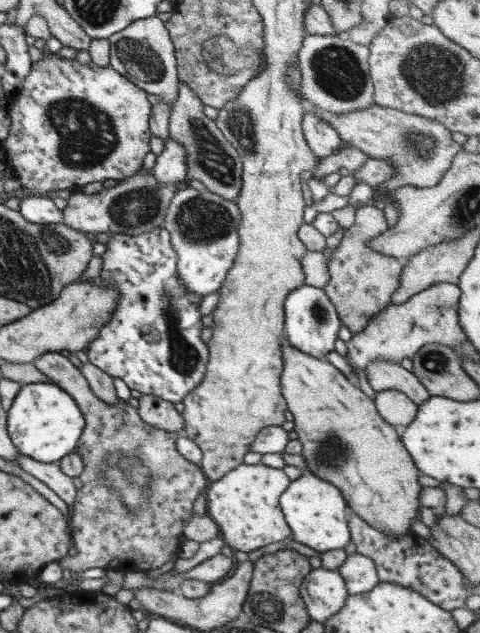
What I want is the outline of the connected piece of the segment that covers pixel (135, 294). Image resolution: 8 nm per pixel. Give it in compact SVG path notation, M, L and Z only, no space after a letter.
M161 226L154 228L150 232L143 232L136 236L115 233L108 237L105 243L105 250L100 256L100 259L102 259L102 270L100 270L100 276L96 282L98 284L108 285L108 287L114 287L120 296L118 296L118 304L116 304L111 312L112 318L110 318L110 322L104 324L102 328L99 328L98 338L94 338L94 340L87 344L88 350L85 353L87 354L87 361L90 364L93 364L96 368L108 374L108 376L120 378L129 389L138 391L140 395L156 396L161 400L166 400L174 404L182 402L188 393L200 384L206 370L205 364L207 363L209 352L205 343L200 340L200 331L203 328L202 322L200 321L203 315L198 311L198 305L200 304L201 298L200 296L194 296L194 294L184 292L186 288L182 286L182 282L180 282L180 279L176 276L176 252L174 252L169 240L169 232Z

